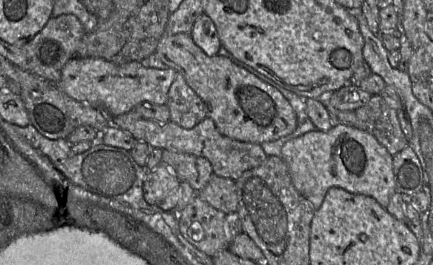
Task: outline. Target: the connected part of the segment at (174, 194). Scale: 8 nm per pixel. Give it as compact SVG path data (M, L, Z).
M161 162L152 170L147 170L147 175L143 184L143 196L147 203L157 206L163 210L177 210L180 199L180 180Z

